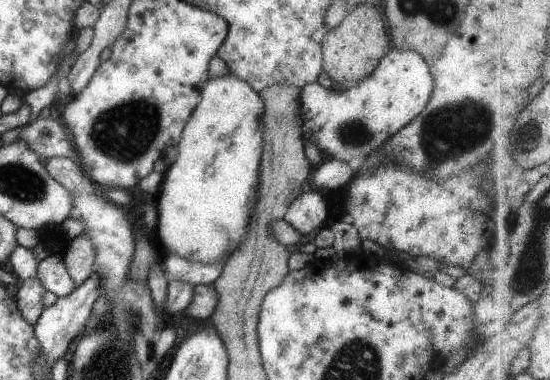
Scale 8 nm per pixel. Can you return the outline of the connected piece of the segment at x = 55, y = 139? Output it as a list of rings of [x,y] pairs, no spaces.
[[[47,117],[36,118],[32,123],[23,125],[19,139],[26,141],[26,145],[40,157],[64,157],[75,162],[80,161],[78,149],[75,148],[71,134],[66,127],[58,125],[58,121]]]

